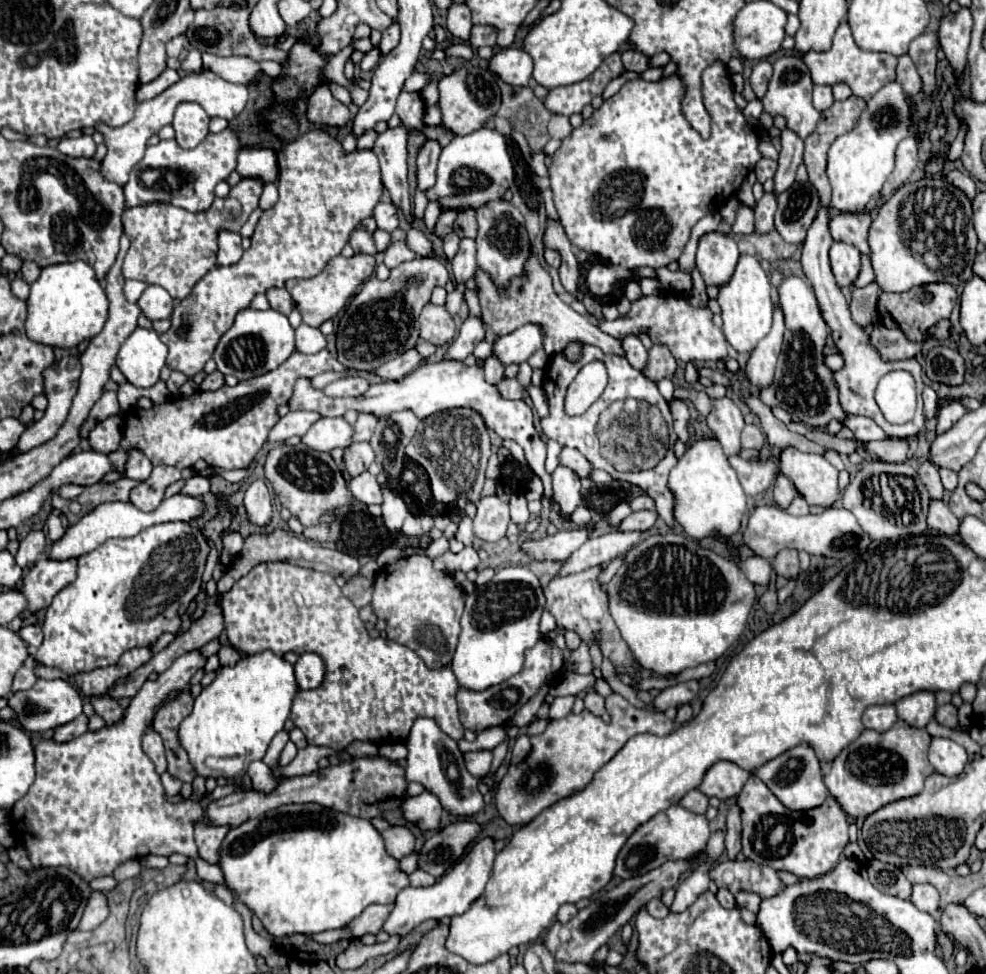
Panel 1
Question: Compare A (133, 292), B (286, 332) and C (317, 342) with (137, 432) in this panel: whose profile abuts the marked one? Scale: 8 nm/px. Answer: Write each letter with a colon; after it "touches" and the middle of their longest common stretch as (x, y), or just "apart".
A: apart
B: touches (270, 370)
C: touches (310, 353)

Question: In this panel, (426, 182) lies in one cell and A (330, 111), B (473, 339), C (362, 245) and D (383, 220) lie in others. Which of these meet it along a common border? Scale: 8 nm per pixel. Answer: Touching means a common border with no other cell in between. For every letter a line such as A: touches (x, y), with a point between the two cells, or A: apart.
A: apart
B: apart
C: apart
D: apart

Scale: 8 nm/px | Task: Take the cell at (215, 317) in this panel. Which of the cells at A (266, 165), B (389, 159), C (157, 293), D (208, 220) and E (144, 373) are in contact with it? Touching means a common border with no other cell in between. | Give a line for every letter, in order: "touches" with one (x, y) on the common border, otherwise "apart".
A: touches (277, 166)
B: touches (379, 168)
C: touches (173, 310)
D: touches (196, 282)
E: touches (165, 346)

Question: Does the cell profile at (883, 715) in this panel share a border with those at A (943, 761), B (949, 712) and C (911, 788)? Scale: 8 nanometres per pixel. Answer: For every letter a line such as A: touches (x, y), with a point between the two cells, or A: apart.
A: apart
B: apart
C: touches (880, 730)

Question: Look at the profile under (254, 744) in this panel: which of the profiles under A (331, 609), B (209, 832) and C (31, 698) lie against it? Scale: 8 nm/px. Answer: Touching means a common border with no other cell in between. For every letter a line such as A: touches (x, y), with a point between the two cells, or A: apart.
A: touches (264, 650)
B: apart
C: apart

